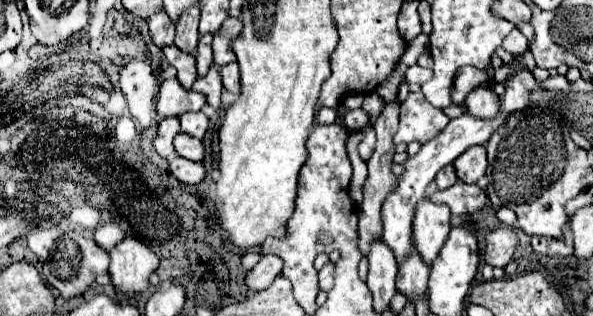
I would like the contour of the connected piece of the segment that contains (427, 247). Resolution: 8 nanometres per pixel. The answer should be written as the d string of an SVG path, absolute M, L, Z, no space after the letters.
M424 197L416 205L412 229L414 229L414 245L418 247L420 257L424 259L426 265L432 265L450 233L448 205L438 205L432 203L428 197Z

